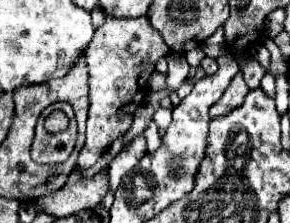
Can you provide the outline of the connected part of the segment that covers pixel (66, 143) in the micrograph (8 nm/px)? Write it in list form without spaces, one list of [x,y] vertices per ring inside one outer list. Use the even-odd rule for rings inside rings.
[[[55,103],[49,105],[37,123],[35,129],[35,139],[33,139],[33,147],[31,147],[31,157],[35,163],[63,163],[69,155],[71,149],[75,147],[75,135],[77,135],[77,121],[73,115],[73,109],[67,103]],[[53,111],[63,111],[69,117],[69,125],[65,131],[61,133],[49,133],[45,131],[45,117],[49,117]]]

